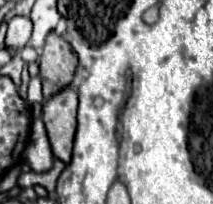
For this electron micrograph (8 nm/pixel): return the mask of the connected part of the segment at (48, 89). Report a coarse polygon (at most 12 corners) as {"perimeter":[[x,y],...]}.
{"perimeter":[[51,32],[39,58],[43,94],[69,86],[77,68],[71,44]]}

